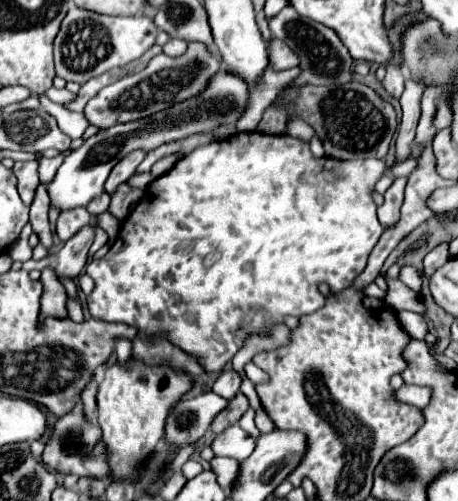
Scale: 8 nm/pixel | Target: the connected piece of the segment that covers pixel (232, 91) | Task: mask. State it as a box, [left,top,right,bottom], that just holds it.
[47,69,247,211]

